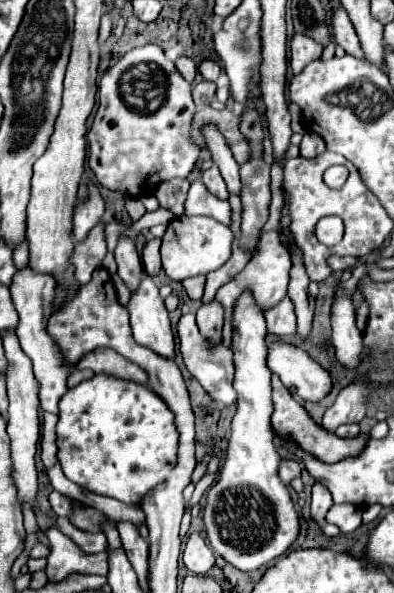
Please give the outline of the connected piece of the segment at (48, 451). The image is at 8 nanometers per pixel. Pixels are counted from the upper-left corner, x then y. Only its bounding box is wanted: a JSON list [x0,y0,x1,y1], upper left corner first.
[41,413,57,471]

